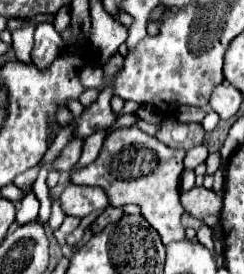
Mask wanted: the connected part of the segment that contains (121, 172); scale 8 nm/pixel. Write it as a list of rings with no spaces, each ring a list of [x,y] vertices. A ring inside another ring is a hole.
[[[137,126],[115,128],[107,134],[103,148],[93,164],[77,170],[71,182],[83,186],[101,186],[111,200],[111,206],[137,204],[147,222],[159,232],[165,244],[185,238],[185,228],[179,218],[185,212],[179,204],[179,178],[183,172],[185,150],[173,150],[157,138],[145,134]]]

